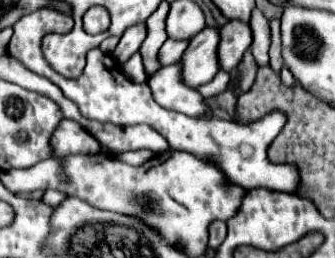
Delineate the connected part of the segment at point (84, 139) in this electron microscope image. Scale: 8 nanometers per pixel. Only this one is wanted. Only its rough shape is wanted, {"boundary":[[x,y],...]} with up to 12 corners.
{"boundary":[[75,120],[53,134],[55,156],[97,154],[101,144]]}

